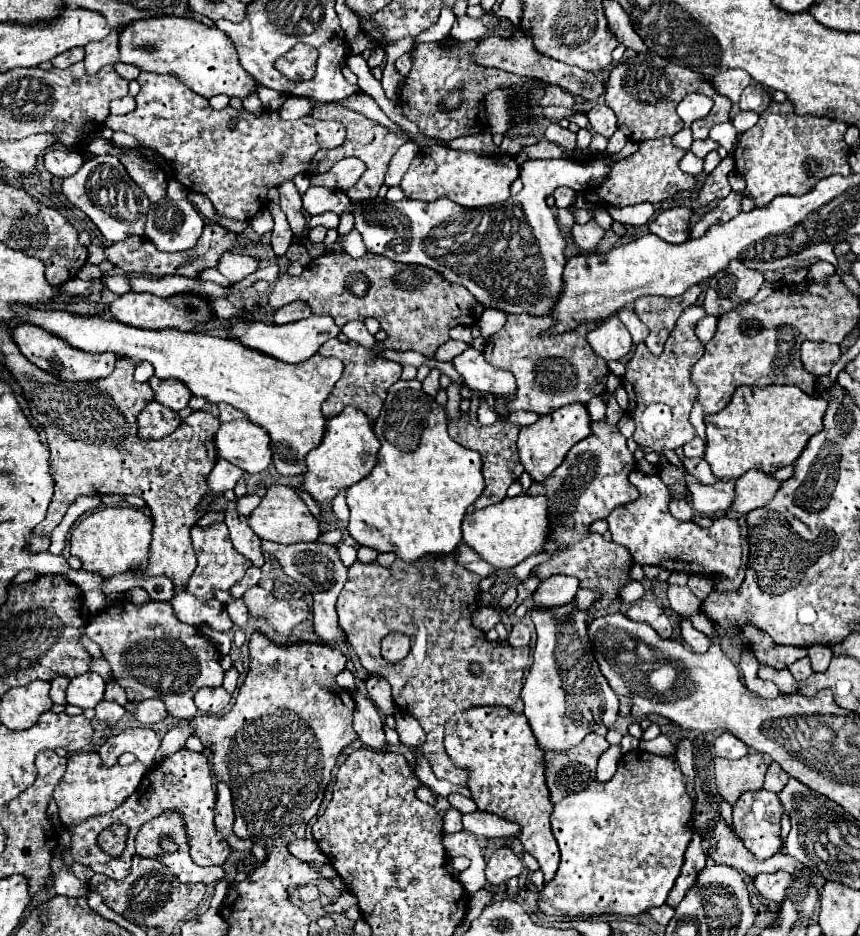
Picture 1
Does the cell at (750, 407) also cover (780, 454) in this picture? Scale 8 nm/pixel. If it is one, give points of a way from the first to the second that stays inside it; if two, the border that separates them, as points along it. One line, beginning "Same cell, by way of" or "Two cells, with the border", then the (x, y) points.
Same cell, by way of (770, 428)

